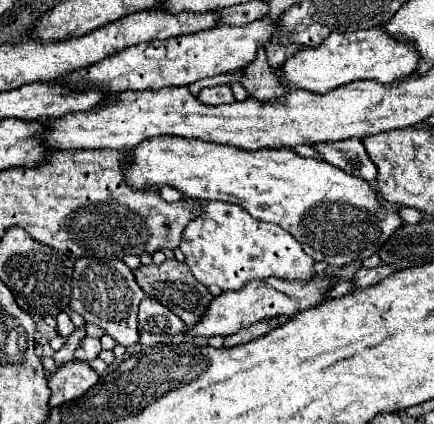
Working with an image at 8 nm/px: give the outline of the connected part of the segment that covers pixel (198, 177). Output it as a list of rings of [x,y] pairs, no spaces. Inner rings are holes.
[[[154,138],[130,152],[130,166],[124,168],[124,176],[132,188],[162,188],[170,184],[188,198],[240,204],[254,218],[274,222],[290,232],[308,256],[330,266],[370,258],[402,226],[402,218],[378,202],[368,182],[320,158],[298,156],[290,148],[244,152],[202,140]]]

